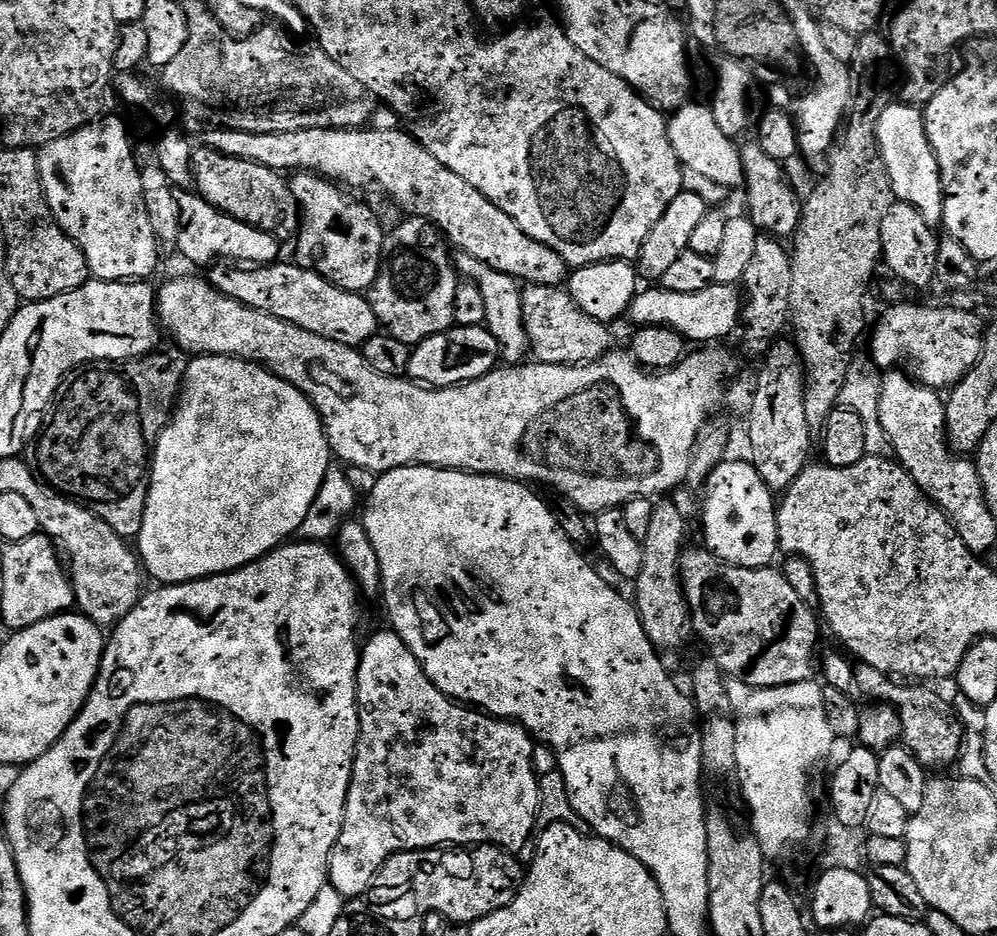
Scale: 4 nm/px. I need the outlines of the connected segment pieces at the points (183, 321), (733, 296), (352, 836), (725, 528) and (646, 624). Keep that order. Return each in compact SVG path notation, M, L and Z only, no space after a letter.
M176 276L168 280L164 285L159 285L156 293L156 310L158 324L165 333L172 335L171 343L191 354L198 356L232 356L235 360L248 360L252 364L258 364L261 368L267 368L278 378L282 378L287 384L293 384L303 396L316 408L320 421L324 427L324 433L328 439L328 446L332 449L333 457L345 465L353 464L364 472L379 474L389 472L395 468L409 468L411 464L427 464L433 468L450 468L462 472L474 472L486 476L503 476L510 480L521 482L533 482L549 484L559 495L566 497L570 502L579 506L585 514L599 514L608 508L620 508L628 500L636 496L649 498L668 494L671 488L682 485L688 479L692 451L696 448L696 439L700 432L709 423L708 412L716 412L720 403L724 400L724 383L728 380L728 371L732 368L732 356L724 346L704 346L701 352L689 351L679 363L667 370L645 370L637 363L636 357L627 351L613 350L602 358L592 360L588 364L541 364L539 362L516 362L511 366L497 366L490 374L486 374L477 380L469 380L466 384L456 384L452 388L429 388L421 386L411 379L398 377L384 377L376 373L357 349L347 348L345 344L330 342L330 338L322 338L318 334L310 334L310 330L302 330L282 318L274 318L274 314L266 314L257 308L246 306L226 294L222 294L207 279L196 276Z
M712 284L698 294L674 294L662 286L652 286L649 292L637 291L632 299L630 317L636 326L660 325L672 328L684 336L685 341L720 342L723 336L737 331L742 320L742 292L734 284Z
M391 630L376 632L368 641L363 641L356 675L356 709L360 715L360 733L356 743L356 756L352 760L352 781L344 807L342 830L338 834L338 842L332 847L332 855L328 857L328 883L334 886L334 890L338 890L338 894L345 898L361 896L367 888L372 887L376 872L397 852L418 852L425 848L441 846L495 844L498 848L505 848L507 852L520 854L527 844L529 847L538 828L536 815L542 812L542 793L540 777L536 775L532 761L534 738L522 725L517 724L515 720L506 720L475 707L465 706L442 690L438 690L438 686L430 682L430 678L422 670L418 658L414 658L414 654L406 646L406 642L402 642L398 633Z
M725 459L708 475L704 496L704 540L719 560L739 568L766 568L778 556L778 500L747 459Z
M668 498L661 499L656 504L654 518L650 518L650 531L646 533L646 538L642 543L644 546L642 550L642 570L634 581L636 613L640 616L642 626L653 646L661 653L667 654L667 652L674 651L683 642L684 628L686 632L690 624L688 602L684 598L684 586L680 582L680 553L684 551L686 541L684 541L684 516L680 513L678 505L671 504Z

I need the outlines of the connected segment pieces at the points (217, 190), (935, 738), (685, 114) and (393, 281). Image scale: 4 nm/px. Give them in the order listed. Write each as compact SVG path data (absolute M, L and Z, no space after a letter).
M200 146L195 149L192 153L192 184L194 185L195 191L206 201L207 204L213 204L217 210L220 212L225 212L227 216L233 216L238 218L242 222L246 222L250 226L254 226L258 230L266 230L270 235L277 238L285 238L284 236L289 236L289 238L295 237L300 231L300 203L294 198L294 194L290 190L288 185L288 180L285 179L283 175L274 170L270 170L266 166L262 166L258 162L246 162L242 158L230 158L226 154L222 154L218 150L207 146Z
M857 663L854 666L859 694L869 701L892 705L900 716L901 739L903 745L918 758L925 768L944 766L959 759L964 727L951 701L947 700L926 684L896 681L869 664Z
M695 102L679 109L680 120L668 120L668 137L674 146L674 154L680 159L684 168L695 170L711 181L721 183L729 190L738 189L744 183L744 167L740 157L740 148L733 137L722 134L716 128L716 118L711 107Z
M408 216L404 218L404 221L397 226L396 229L389 231L384 238L384 258L387 263L381 267L378 278L374 282L374 286L369 288L366 295L370 306L374 310L374 314L380 319L380 327L387 335L393 336L402 343L406 343L409 346L415 346L423 342L426 338L430 338L434 334L442 334L447 328L453 327L456 324L454 318L454 294L456 293L456 285L458 283L458 273L456 271L456 265L453 257L448 257L448 248L450 249L449 241L446 239L443 232L436 227L435 224L430 223L429 220L424 220L420 216Z

